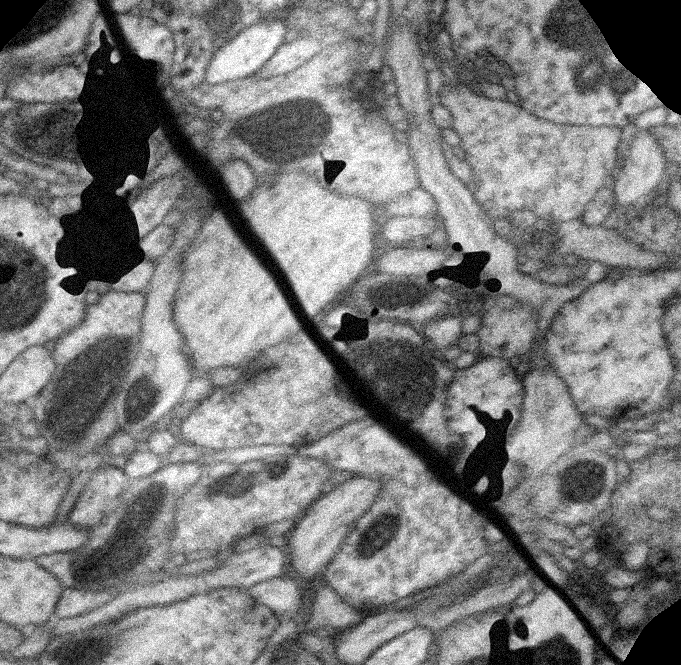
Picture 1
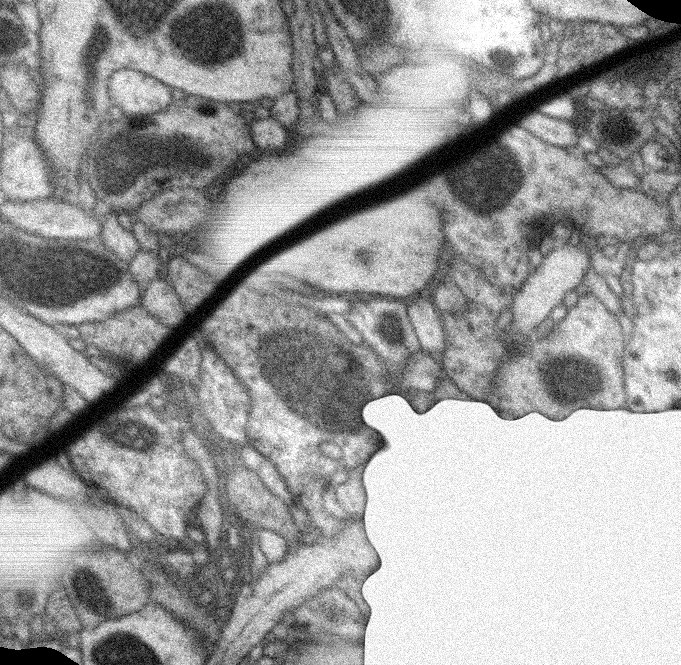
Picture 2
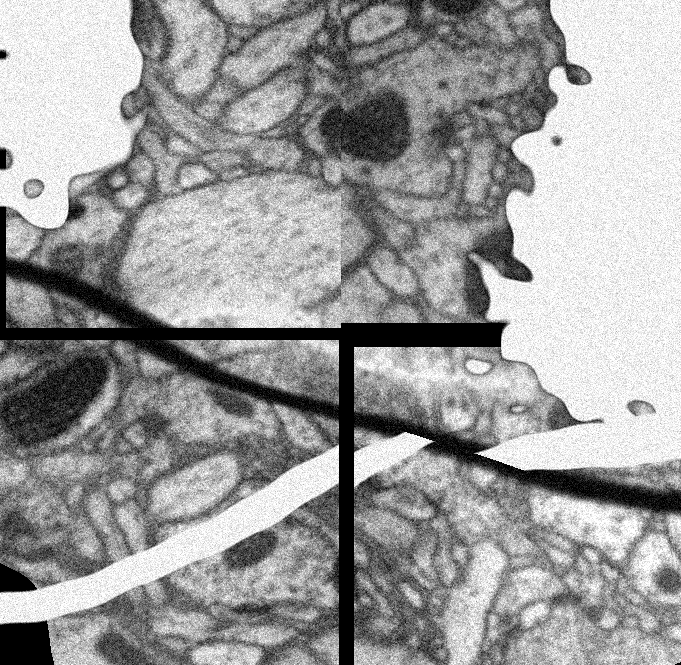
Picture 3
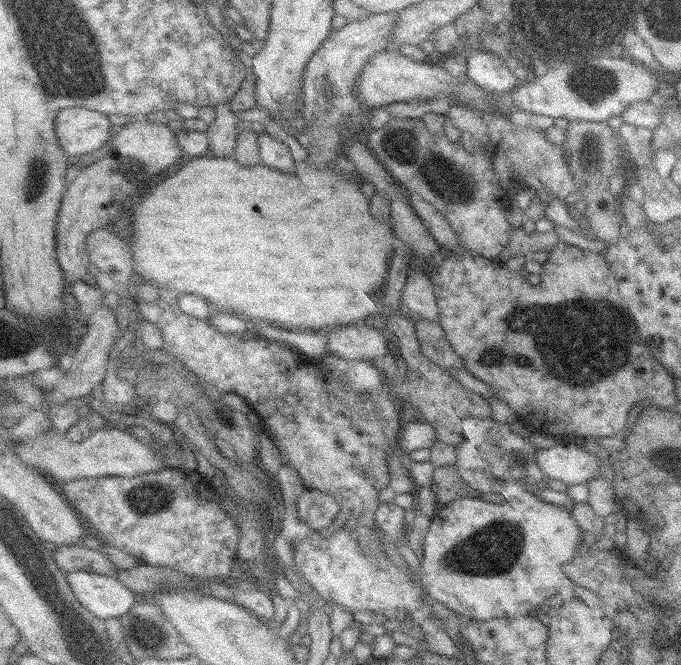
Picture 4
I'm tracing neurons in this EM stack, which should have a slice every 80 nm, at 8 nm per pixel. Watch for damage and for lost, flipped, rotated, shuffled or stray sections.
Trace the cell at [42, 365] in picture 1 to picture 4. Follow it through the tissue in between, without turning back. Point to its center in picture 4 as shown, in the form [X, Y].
[82, 131]

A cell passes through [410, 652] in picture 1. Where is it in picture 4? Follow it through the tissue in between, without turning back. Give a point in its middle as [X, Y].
[108, 598]

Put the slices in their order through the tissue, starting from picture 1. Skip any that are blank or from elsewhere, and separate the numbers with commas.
1, 2, 3, 4

